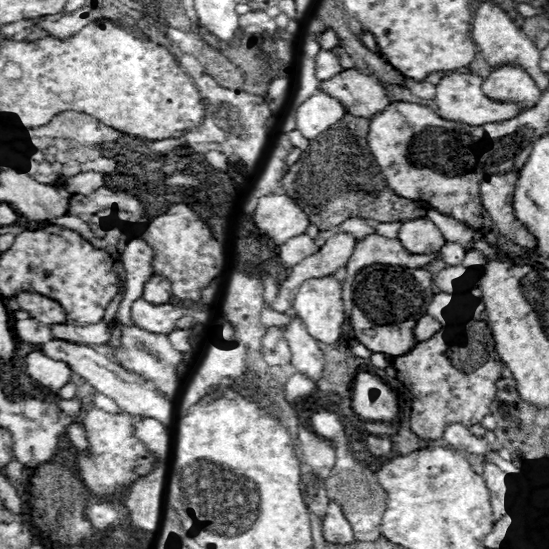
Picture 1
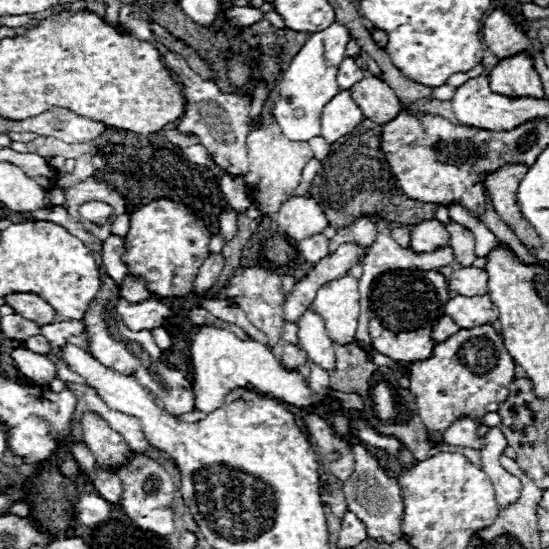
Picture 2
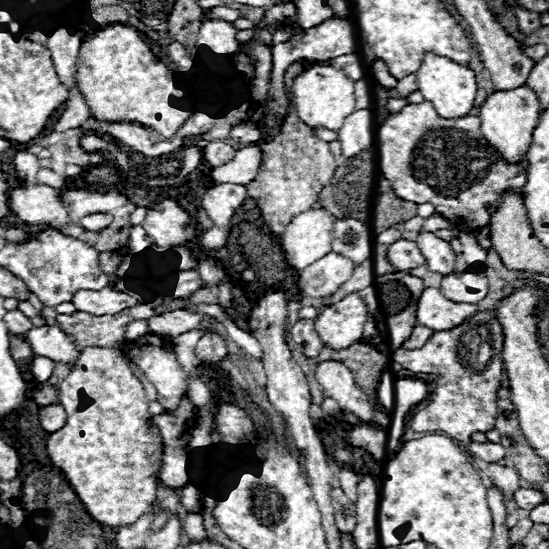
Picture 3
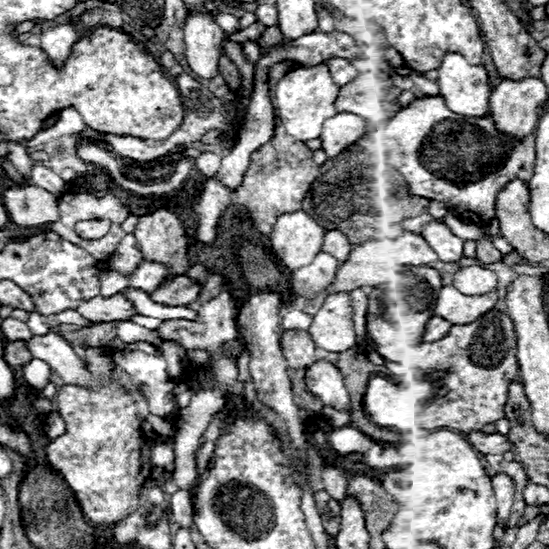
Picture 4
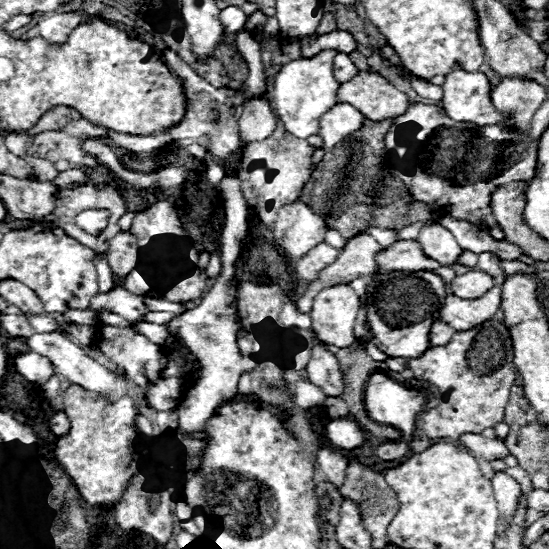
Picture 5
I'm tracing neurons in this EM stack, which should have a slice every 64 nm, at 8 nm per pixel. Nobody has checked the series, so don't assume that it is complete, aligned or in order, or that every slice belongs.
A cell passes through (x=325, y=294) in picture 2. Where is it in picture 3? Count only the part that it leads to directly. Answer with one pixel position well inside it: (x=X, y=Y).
(x=341, y=326)

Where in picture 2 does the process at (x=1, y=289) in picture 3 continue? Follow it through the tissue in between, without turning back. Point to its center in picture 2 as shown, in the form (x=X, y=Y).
(x=31, y=307)

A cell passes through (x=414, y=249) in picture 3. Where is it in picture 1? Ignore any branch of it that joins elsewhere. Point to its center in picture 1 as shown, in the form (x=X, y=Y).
(x=375, y=250)

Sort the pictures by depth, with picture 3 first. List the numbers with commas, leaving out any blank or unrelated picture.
3, 4, 5, 1, 2

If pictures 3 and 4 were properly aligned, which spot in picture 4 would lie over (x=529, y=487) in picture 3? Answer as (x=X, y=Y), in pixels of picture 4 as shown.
(x=533, y=481)

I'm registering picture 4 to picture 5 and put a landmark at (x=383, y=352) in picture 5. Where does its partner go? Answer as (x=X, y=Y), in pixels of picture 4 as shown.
(x=385, y=358)

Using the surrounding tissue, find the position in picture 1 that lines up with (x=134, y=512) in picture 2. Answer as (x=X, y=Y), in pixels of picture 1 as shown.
(x=148, y=516)

